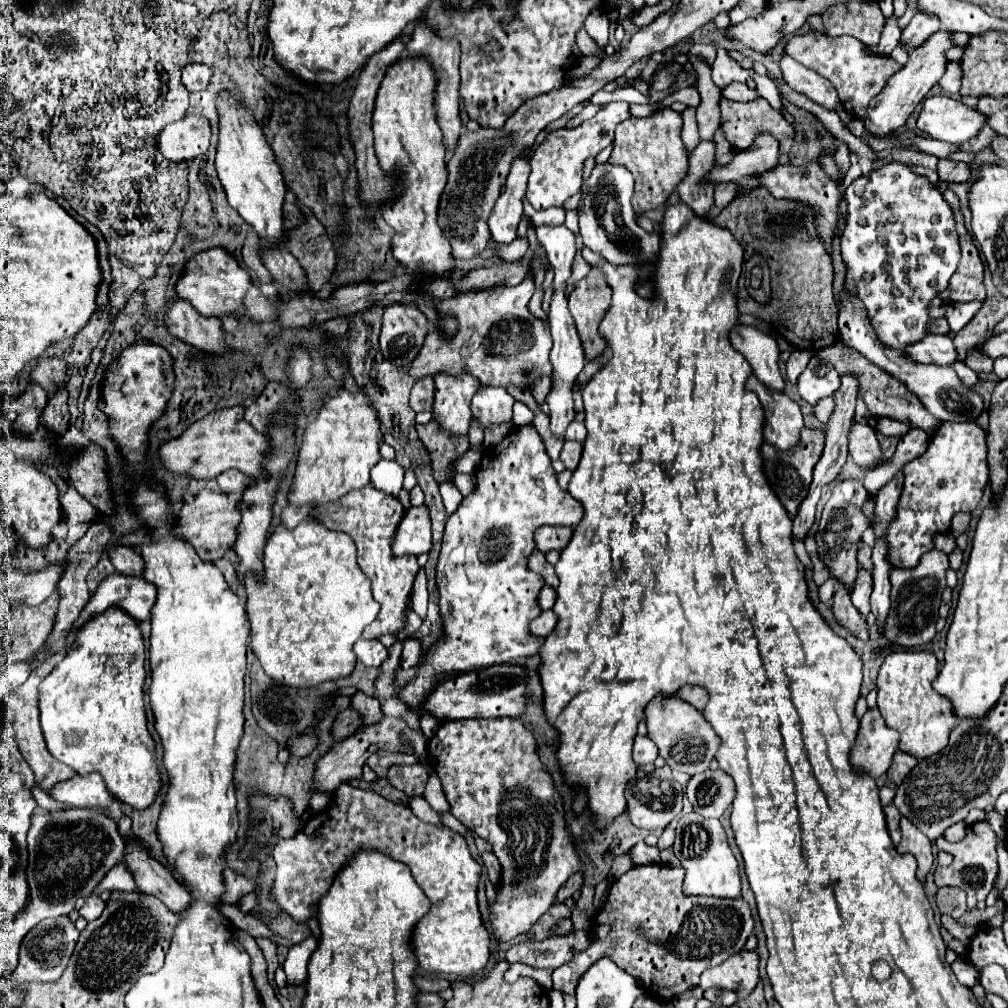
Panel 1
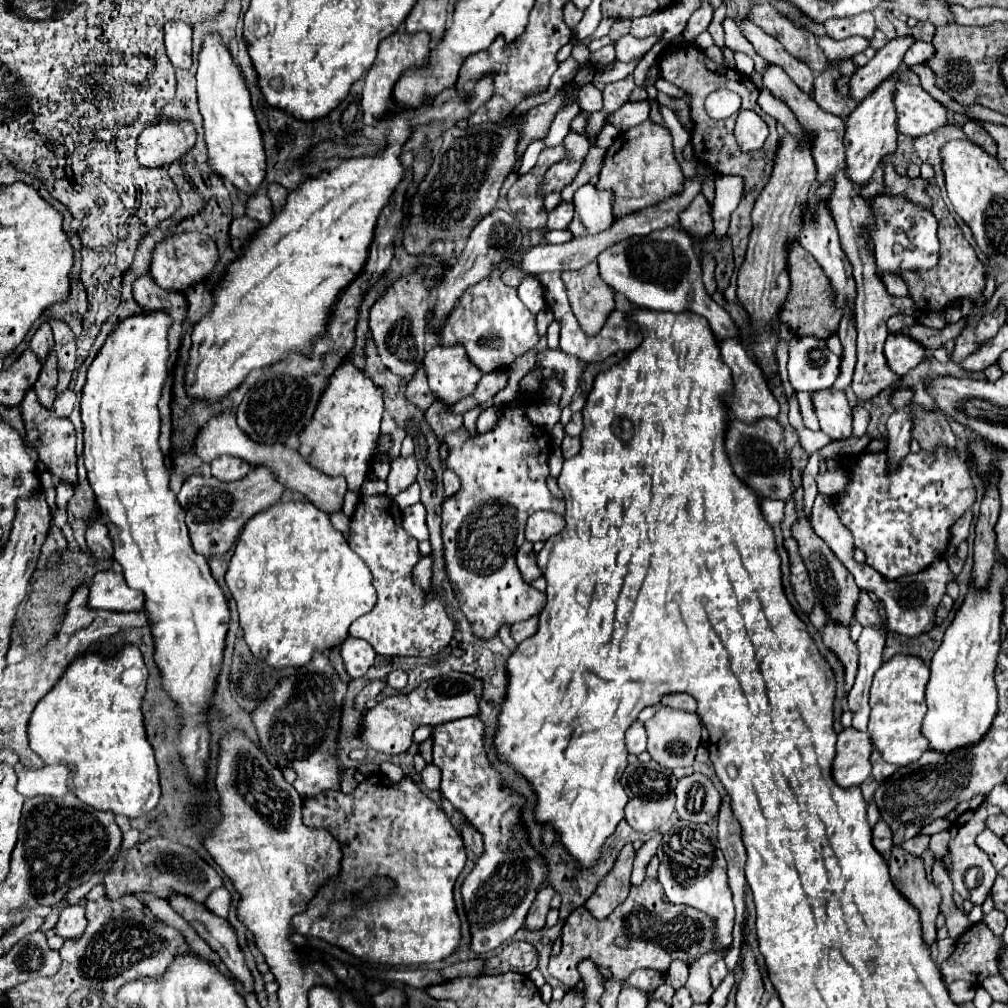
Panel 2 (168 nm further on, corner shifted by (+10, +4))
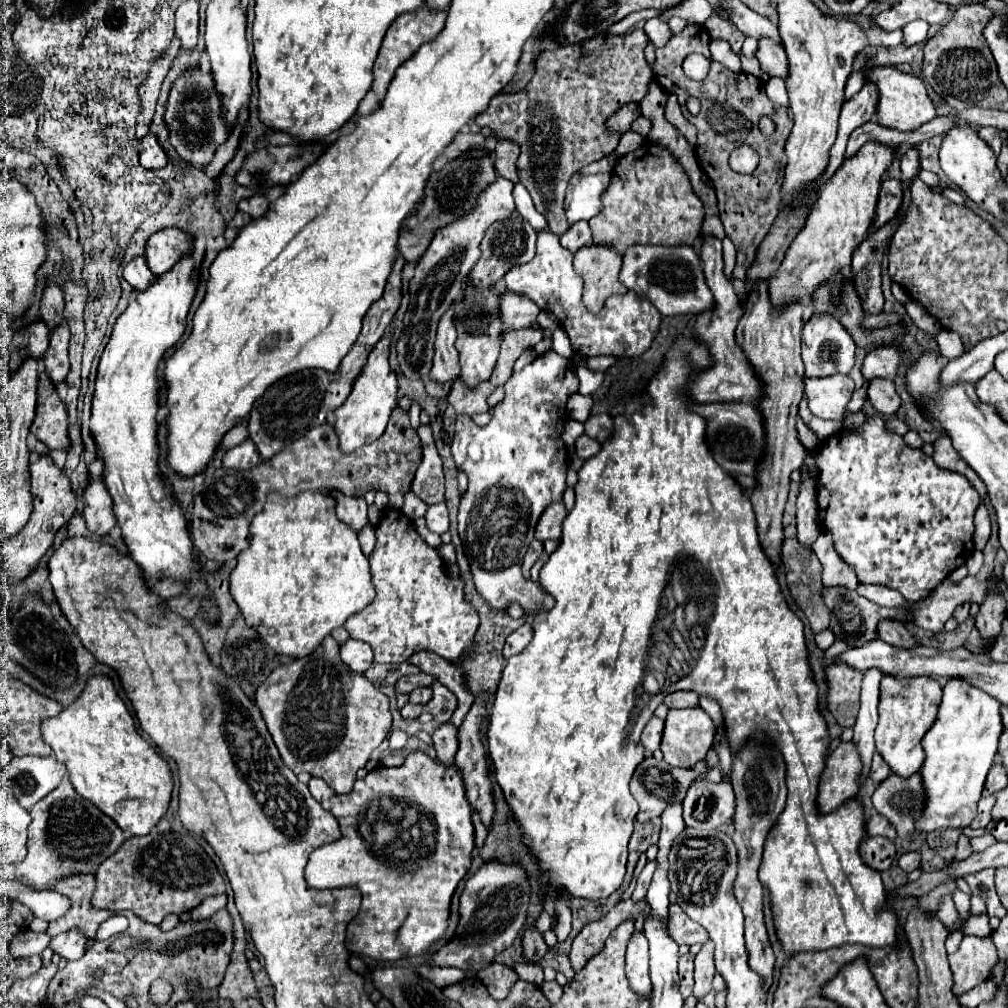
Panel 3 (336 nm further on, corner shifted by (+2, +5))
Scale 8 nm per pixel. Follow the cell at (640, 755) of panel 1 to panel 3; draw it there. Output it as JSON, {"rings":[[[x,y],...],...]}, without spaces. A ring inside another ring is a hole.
{"rings":[[[651,717],[651,721],[645,725],[645,729],[643,729],[643,733],[641,733],[641,743],[643,743],[645,751],[655,751],[655,749],[659,749],[661,731],[663,731],[663,721],[657,719],[657,717]]]}

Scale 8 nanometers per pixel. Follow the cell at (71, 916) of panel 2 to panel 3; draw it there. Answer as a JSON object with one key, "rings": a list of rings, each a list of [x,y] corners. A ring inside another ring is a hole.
{"rings":[[[73,927],[73,929],[53,937],[51,939],[51,949],[55,953],[59,953],[61,957],[73,961],[73,959],[81,959],[85,955],[87,943],[89,943],[89,937],[85,937],[79,927]]]}

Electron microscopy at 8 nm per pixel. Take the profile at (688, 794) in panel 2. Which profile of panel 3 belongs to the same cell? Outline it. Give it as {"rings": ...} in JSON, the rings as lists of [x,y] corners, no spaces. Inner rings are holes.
{"rings":[[[695,779],[683,801],[685,825],[697,829],[715,829],[733,819],[735,793],[731,783],[709,783]]]}

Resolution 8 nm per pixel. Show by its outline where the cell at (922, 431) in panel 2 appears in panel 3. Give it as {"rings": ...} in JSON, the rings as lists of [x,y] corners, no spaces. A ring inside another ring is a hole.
{"rings":[[[943,433],[943,435],[933,443],[933,447],[935,447],[935,451],[933,451],[933,461],[935,461],[939,467],[949,469],[949,471],[957,471],[957,473],[965,475],[965,477],[971,481],[971,485],[979,491],[979,495],[985,497],[987,489],[985,489],[983,481],[981,481],[981,479],[977,477],[977,473],[961,459],[961,455],[959,455],[957,449],[953,447],[949,435]]]}

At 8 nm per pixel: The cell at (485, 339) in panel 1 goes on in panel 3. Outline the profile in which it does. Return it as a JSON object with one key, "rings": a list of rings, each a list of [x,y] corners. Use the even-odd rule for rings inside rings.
{"rings":[[[501,291],[499,293],[499,317],[501,317],[501,323],[503,323],[503,333],[501,337],[505,335],[507,329],[523,329],[523,327],[531,327],[535,323],[539,315],[539,307],[525,295],[519,295],[515,291]]]}

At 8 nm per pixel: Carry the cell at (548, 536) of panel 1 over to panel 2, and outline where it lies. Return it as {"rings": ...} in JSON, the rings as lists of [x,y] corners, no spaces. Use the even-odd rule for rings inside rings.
{"rings":[[[537,512],[527,520],[525,528],[525,538],[529,542],[539,542],[539,540],[549,540],[551,536],[563,532],[565,520],[561,514],[555,512]]]}

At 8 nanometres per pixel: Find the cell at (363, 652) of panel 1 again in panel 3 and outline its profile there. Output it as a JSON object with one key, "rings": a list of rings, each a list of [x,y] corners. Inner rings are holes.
{"rings":[[[349,639],[341,645],[341,659],[355,671],[365,673],[373,665],[373,649],[367,643]]]}

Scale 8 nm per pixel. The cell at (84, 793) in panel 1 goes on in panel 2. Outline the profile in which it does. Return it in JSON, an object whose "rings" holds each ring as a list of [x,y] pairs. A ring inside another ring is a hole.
{"rings":[[[15,764],[15,772],[19,776],[19,792],[25,798],[33,796],[63,796],[67,794],[65,780],[69,776],[69,770],[61,764],[47,764],[39,770],[31,770]]]}

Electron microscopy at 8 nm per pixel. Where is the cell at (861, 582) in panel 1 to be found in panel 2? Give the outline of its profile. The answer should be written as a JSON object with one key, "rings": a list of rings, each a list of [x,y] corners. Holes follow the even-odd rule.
{"rings":[[[861,592],[859,602],[857,602],[857,610],[855,610],[855,620],[861,626],[885,626],[881,624],[881,616],[877,612],[875,602],[869,598],[867,592]]]}

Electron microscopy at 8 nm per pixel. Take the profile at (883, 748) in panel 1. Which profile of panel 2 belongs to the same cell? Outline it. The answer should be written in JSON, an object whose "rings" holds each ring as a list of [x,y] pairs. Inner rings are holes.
{"rings":[[[845,728],[837,736],[837,754],[831,764],[831,776],[837,786],[859,786],[871,774],[871,738],[865,732]]]}

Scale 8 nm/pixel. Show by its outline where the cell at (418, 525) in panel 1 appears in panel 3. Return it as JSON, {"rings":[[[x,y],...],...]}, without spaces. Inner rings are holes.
{"rings":[[[437,503],[437,505],[429,505],[427,513],[425,513],[425,521],[427,521],[427,529],[433,533],[445,533],[449,529],[449,517],[447,517],[447,507],[445,503]]]}

